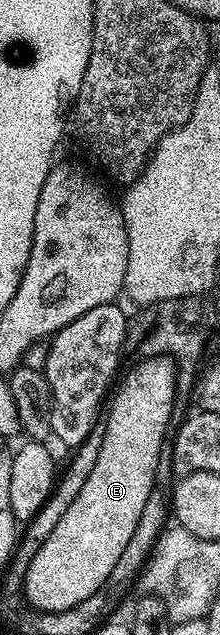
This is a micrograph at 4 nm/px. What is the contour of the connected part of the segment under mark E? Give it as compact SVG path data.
M148 356L143 360L145 362L138 363L124 379L119 379L120 387L118 382L106 410L108 422L103 423L104 435L102 448L98 448L98 460L94 460L94 468L90 468L90 476L86 476L86 484L82 484L82 492L78 492L70 508L62 512L62 520L52 526L50 536L42 548L34 552L30 568L26 568L22 598L27 605L28 602L32 605L29 607L33 611L62 615L99 594L109 585L114 564L118 564L119 558L126 553L126 544L136 537L136 529L145 521L144 509L152 498L152 489L158 486L156 469L160 463L160 452L165 449L166 435L172 426L176 366L167 356Z

